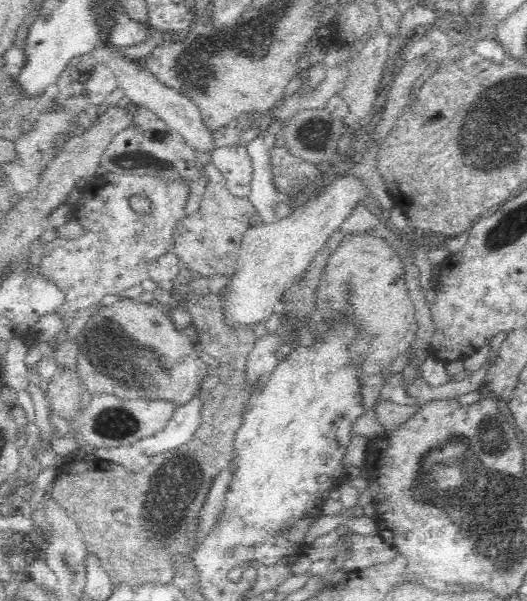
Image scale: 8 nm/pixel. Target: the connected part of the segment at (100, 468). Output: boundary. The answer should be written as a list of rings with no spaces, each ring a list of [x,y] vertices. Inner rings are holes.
[[[211,291],[195,301],[182,301],[181,306],[174,308],[185,309],[191,314],[197,329],[198,348],[219,363],[219,383],[208,392],[204,401],[200,431],[180,448],[154,456],[150,466],[138,474],[130,474],[122,466],[99,459],[94,468],[90,466],[88,474],[58,474],[48,489],[48,495],[54,497],[79,526],[87,554],[92,553],[102,560],[102,566],[114,584],[172,583],[176,576],[170,564],[172,554],[194,550],[188,540],[196,530],[196,516],[204,504],[212,478],[232,460],[234,436],[244,420],[242,410],[250,407],[269,379],[266,374],[255,386],[245,383],[247,356],[258,336],[252,326],[229,326],[219,292]]]

